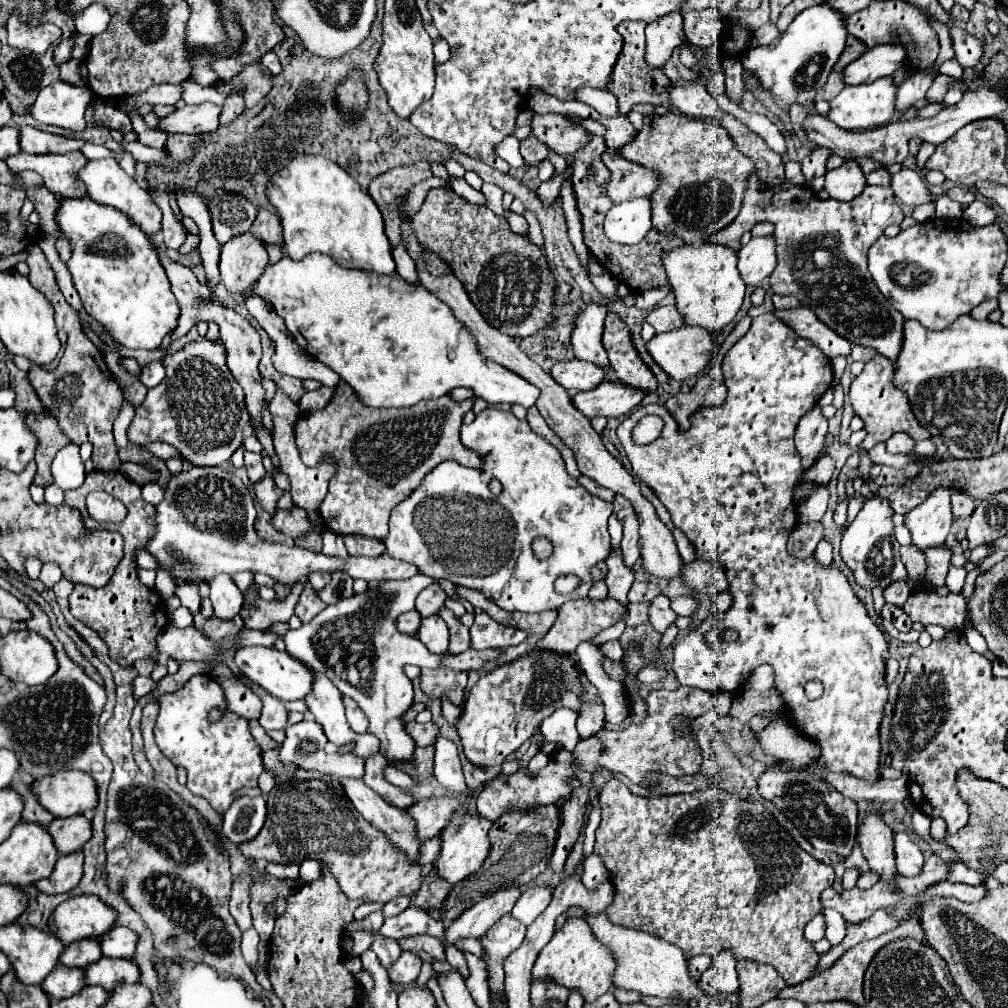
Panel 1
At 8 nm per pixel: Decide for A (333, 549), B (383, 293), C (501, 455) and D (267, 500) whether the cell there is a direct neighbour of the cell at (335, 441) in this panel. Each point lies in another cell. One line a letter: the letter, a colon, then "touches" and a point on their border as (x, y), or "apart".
A: touches (333, 531)
B: touches (387, 407)
C: touches (429, 472)
D: apart

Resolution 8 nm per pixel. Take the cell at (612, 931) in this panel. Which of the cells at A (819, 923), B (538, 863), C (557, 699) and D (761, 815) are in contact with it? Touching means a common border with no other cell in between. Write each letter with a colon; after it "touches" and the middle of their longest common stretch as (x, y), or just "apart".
A: apart
B: apart
C: apart
D: touches (647, 933)

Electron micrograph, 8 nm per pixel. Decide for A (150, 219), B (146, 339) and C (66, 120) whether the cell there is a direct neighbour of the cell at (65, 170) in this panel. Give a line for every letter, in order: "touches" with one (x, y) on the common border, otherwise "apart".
A: touches (80, 180)
B: touches (72, 197)
C: apart

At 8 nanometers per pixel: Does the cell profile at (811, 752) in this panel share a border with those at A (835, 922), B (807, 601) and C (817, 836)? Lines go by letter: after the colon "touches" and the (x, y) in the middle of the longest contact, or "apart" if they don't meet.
A: apart
B: touches (809, 739)
C: touches (795, 768)

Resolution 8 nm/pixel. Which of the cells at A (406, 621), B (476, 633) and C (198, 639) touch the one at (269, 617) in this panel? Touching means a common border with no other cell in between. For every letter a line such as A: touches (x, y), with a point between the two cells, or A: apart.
A: apart
B: apart
C: apart

